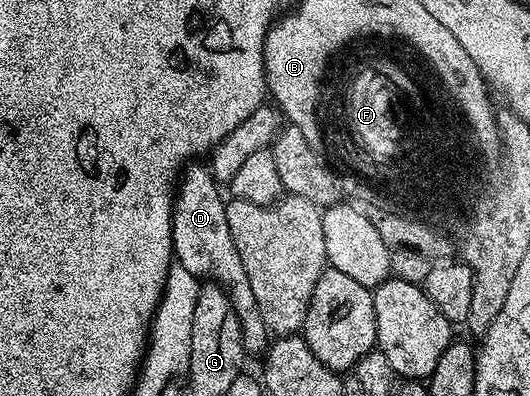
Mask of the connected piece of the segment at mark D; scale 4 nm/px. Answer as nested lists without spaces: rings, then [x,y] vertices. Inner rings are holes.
[[[194,161],[186,166],[175,191],[173,201],[173,254],[176,262],[187,273],[201,281],[216,283],[229,293],[229,300],[241,322],[243,346],[246,352],[264,352],[271,342],[271,332],[255,305],[255,292],[247,281],[247,269],[239,261],[239,249],[231,241],[227,229],[226,200],[221,199],[222,188],[204,162]]]

